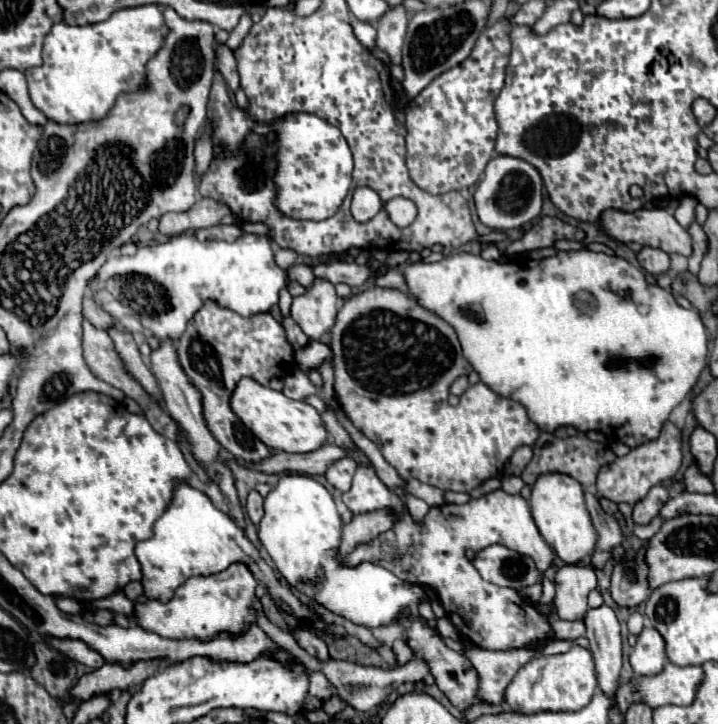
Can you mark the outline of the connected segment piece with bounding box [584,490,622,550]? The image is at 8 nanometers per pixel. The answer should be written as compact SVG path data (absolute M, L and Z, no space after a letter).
M586 490L584 492L584 500L586 500L586 508L590 512L590 518L592 518L592 524L598 532L598 542L596 542L596 548L600 550L612 550L614 546L618 546L622 542L622 532L620 532L620 526L618 522L614 520L614 516L606 514L602 508L600 508L600 502L598 498Z

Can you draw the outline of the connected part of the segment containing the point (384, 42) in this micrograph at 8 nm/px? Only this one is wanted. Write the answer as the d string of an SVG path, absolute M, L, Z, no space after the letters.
M398 4L390 8L378 22L376 22L376 48L384 50L390 56L390 64L400 64L402 44L406 36L410 16L408 10Z

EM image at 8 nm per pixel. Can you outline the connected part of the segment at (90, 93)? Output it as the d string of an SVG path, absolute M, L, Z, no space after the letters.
M156 4L124 8L108 20L84 26L72 26L64 20L54 24L44 38L44 64L26 72L34 106L48 120L62 124L102 118L122 90L134 90L134 86L142 84L146 62L162 46L162 34L166 34L166 26L162 22L162 10Z

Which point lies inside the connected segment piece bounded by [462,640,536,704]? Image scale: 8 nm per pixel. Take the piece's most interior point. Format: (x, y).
(495, 669)

